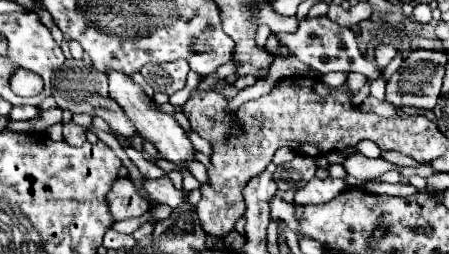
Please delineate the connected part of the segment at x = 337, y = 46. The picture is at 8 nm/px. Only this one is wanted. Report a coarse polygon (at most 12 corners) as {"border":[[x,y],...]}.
{"border":[[326,16],[276,34],[320,74],[382,72],[368,62],[350,28]]}

